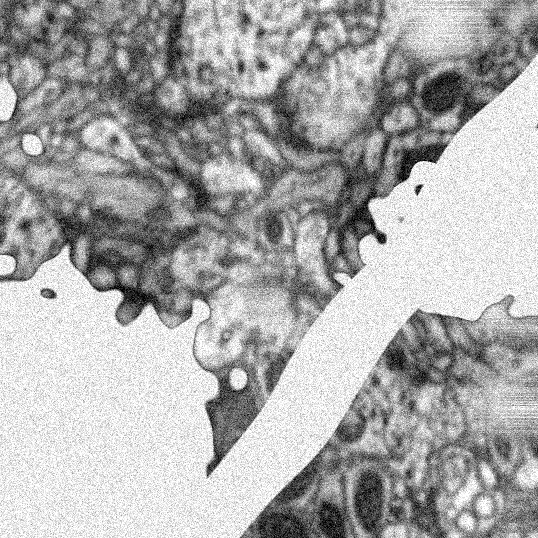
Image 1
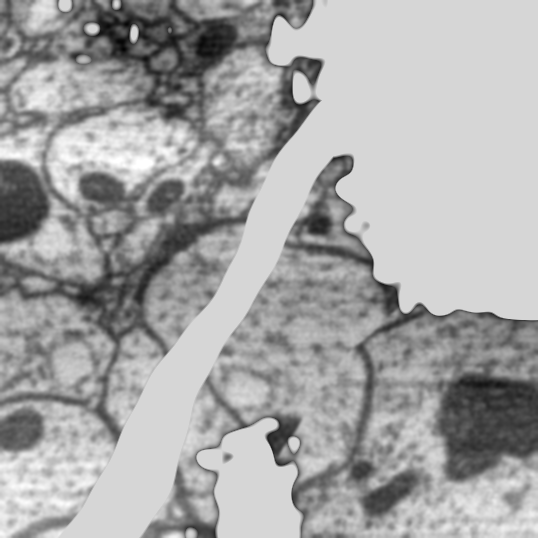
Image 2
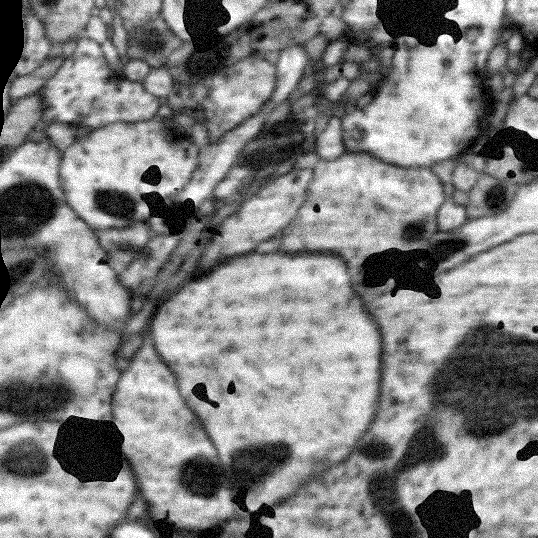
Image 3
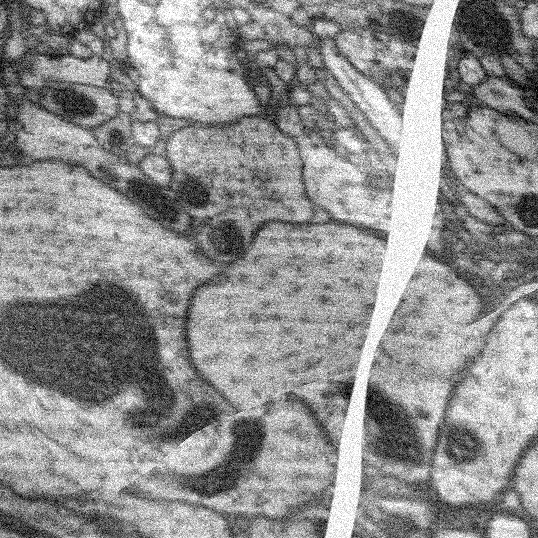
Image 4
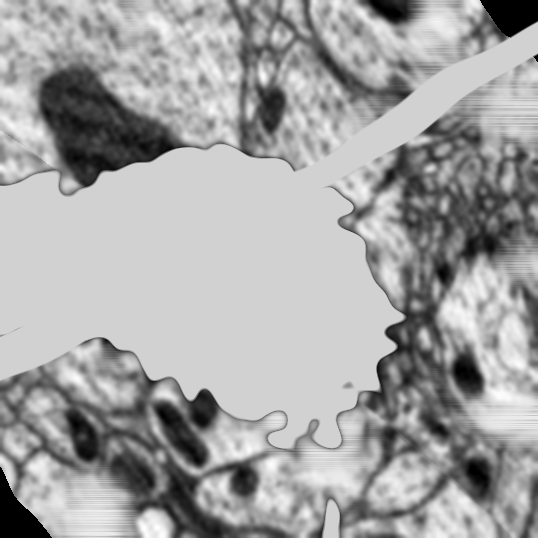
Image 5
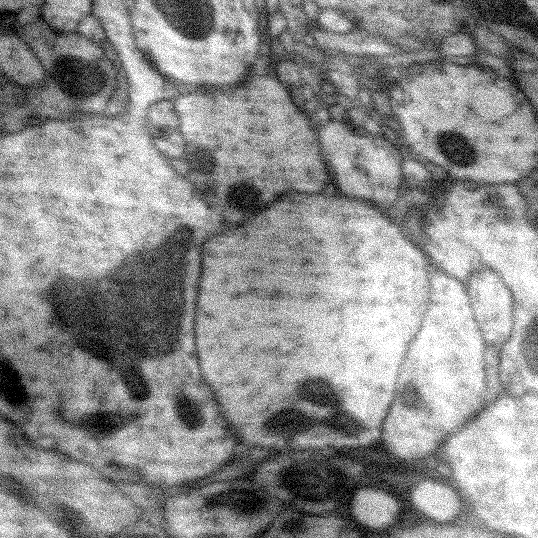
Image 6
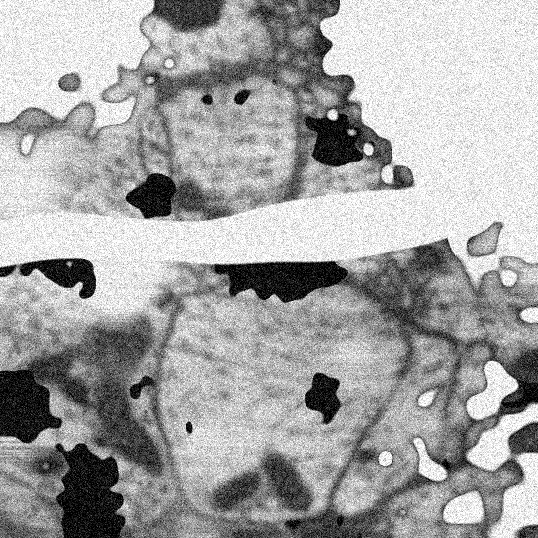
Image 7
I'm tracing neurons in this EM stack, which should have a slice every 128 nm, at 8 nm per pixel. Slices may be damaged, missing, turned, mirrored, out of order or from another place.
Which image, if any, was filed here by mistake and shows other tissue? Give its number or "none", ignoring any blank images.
1

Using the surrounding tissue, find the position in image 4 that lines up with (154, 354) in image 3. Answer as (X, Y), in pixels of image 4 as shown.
(521, 313)

